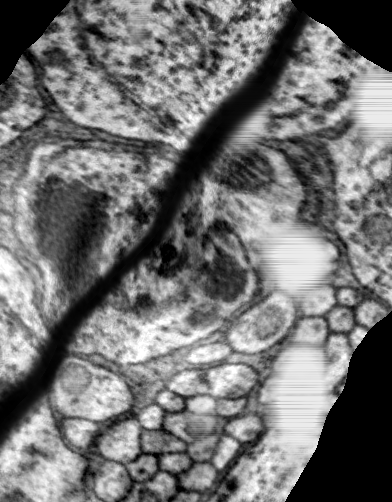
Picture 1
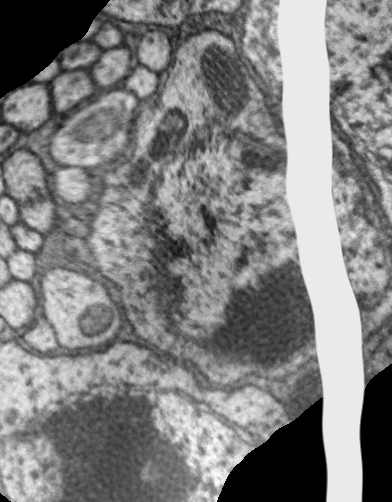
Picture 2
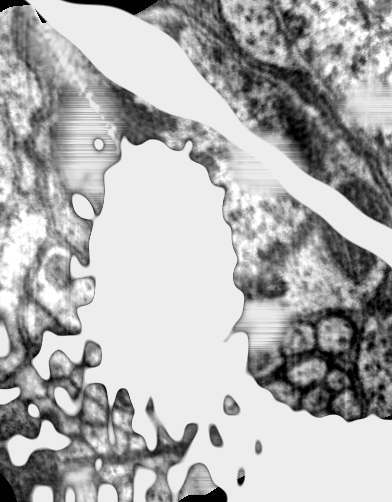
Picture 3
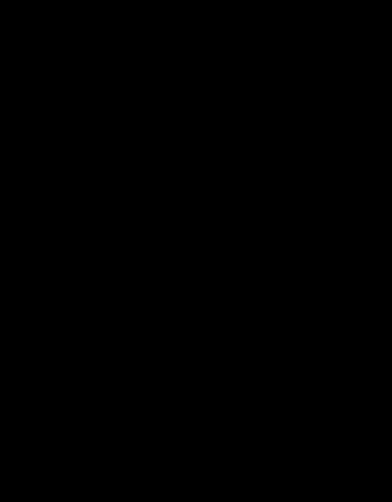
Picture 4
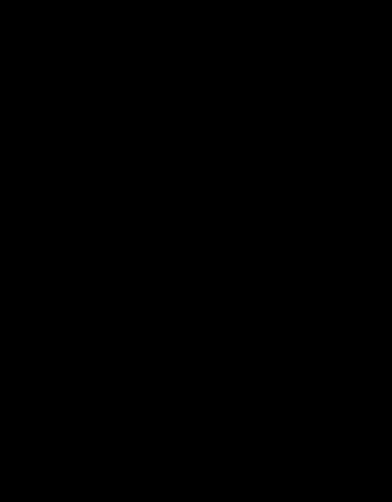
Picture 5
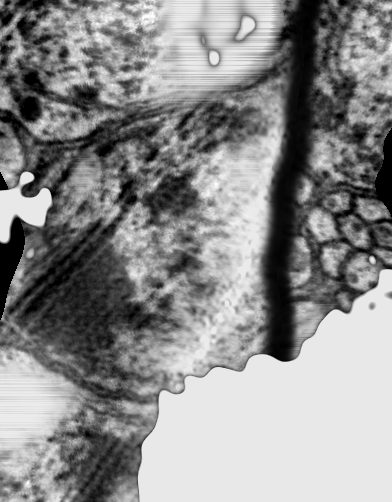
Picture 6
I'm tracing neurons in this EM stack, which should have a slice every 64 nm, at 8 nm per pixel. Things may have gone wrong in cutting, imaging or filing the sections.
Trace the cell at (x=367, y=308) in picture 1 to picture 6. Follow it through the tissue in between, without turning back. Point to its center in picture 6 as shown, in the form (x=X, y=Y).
(x=368, y=209)

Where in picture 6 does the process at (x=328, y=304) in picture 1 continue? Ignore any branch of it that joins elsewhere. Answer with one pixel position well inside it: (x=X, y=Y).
(x=321, y=224)

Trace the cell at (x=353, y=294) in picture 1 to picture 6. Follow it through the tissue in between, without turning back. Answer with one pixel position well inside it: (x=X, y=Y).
(x=338, y=203)

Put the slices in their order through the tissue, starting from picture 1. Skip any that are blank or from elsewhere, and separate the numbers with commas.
1, 2, 3, 6

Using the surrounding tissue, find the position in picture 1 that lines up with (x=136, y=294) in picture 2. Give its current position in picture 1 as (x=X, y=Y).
(x=86, y=344)

